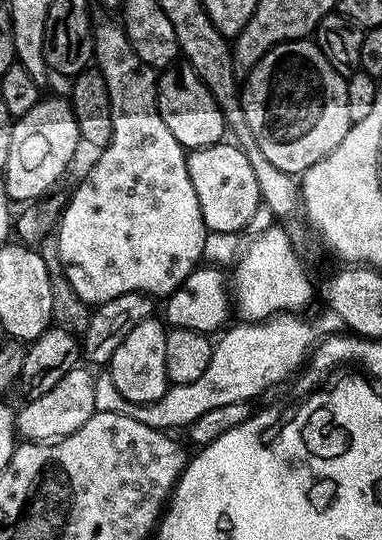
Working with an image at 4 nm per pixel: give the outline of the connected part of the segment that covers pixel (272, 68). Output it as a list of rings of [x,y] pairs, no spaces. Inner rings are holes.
[[[311,41],[278,43],[246,74],[241,105],[250,131],[265,157],[294,177],[302,176],[316,159],[324,159],[350,129],[347,79],[325,61]],[[246,79],[246,81],[245,81]]]

